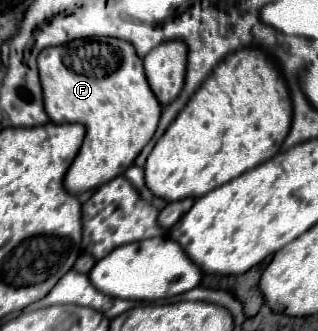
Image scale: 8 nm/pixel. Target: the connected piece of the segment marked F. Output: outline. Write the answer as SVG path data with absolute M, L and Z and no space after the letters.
M86 38L86 40L72 40L64 46L44 48L38 56L38 70L40 82L44 90L44 108L52 122L78 122L86 126L84 144L74 158L74 164L68 168L64 176L64 188L78 196L82 192L94 190L116 176L124 174L142 152L142 148L152 140L162 106L158 104L156 96L152 94L148 80L144 76L142 60L138 58L132 44L116 38Z

